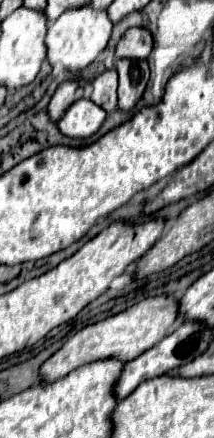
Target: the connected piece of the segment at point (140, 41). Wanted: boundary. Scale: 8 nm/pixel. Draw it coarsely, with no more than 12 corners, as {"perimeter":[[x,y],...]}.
{"perimeter":[[128,29],[114,59],[142,61],[152,51],[146,29]]}

